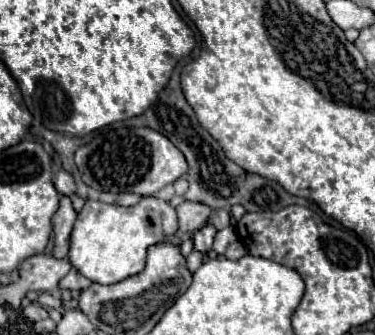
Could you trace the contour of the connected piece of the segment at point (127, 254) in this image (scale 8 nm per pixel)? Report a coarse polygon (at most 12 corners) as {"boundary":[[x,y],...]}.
{"boundary":[[155,196],[129,208],[87,200],[69,260],[97,284],[145,268],[179,230]]}

